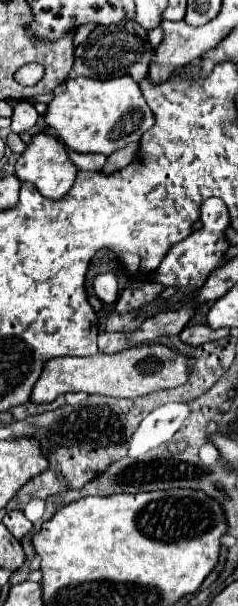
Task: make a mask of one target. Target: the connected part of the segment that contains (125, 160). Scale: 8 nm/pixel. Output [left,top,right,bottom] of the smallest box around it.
[102,142,140,172]

